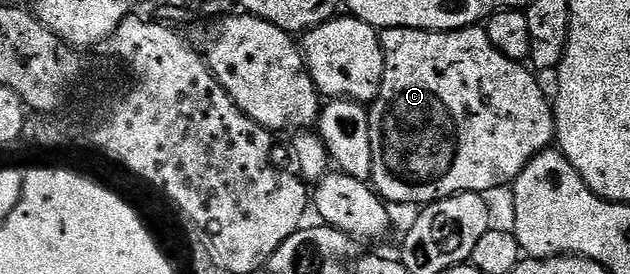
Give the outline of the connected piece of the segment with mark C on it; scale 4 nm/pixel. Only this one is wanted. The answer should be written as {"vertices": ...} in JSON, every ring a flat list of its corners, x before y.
{"vertices":[[469,27,451,31,386,29,380,33,380,46,384,52,382,87,376,100,371,102,368,109,370,147,374,151,371,184,389,206,416,205,415,207,423,207,459,193,488,195,491,189,496,189,499,185,511,186,517,175,553,144,556,136,556,115,549,94,548,97,544,94,543,87,536,82,535,75,537,76,537,74,527,64,506,59,506,55,502,55,502,51,498,51,494,47,494,43,490,43,487,28]]}

